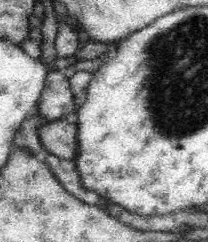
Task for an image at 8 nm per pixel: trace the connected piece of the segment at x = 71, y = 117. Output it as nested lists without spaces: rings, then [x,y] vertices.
[[[75,111],[65,113],[55,121],[46,122],[37,129],[37,136],[47,153],[59,159],[73,160],[77,153],[77,126]]]

